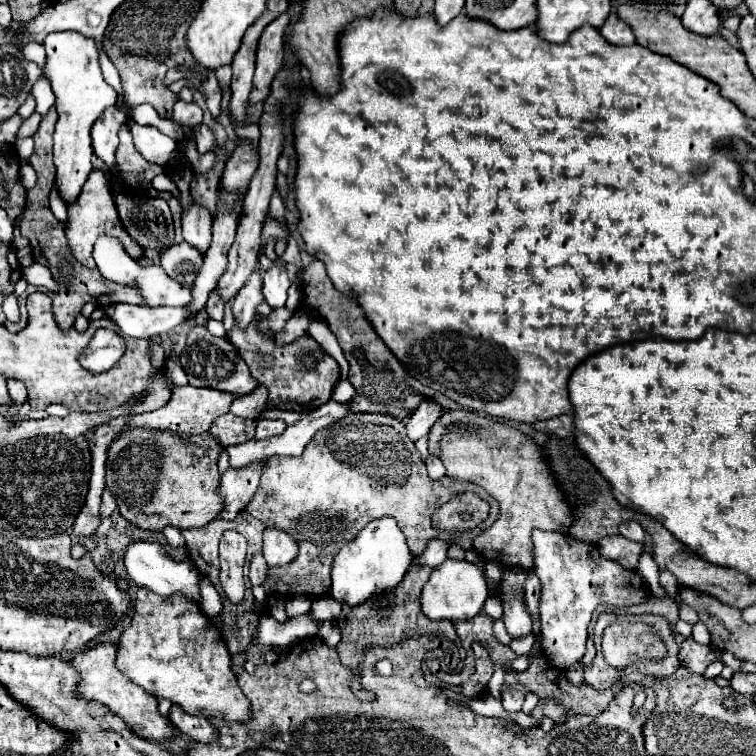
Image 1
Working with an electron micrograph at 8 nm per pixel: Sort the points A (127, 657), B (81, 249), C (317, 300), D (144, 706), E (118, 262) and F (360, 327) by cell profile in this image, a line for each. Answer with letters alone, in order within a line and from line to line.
A
B
C F
D
E

